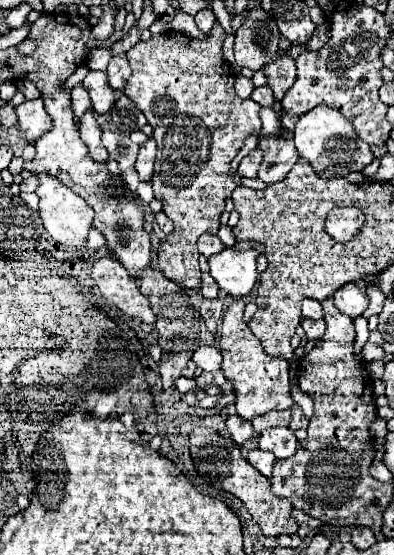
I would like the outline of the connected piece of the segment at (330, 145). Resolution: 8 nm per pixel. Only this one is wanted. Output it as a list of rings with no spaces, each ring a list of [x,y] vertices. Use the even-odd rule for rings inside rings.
[[[316,106],[314,110],[298,118],[296,130],[294,130],[294,142],[296,142],[298,154],[306,158],[316,172],[322,172],[324,168],[330,168],[330,166],[340,170],[360,172],[374,158],[370,152],[370,146],[356,136],[354,126],[338,110],[332,110],[328,106]]]

